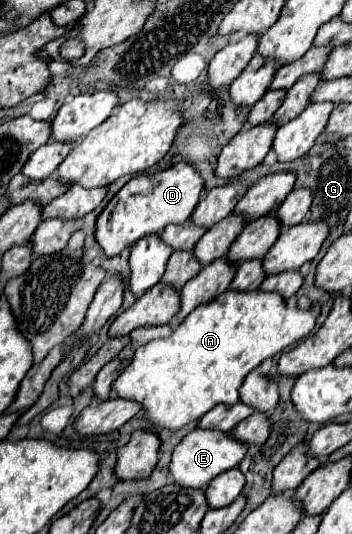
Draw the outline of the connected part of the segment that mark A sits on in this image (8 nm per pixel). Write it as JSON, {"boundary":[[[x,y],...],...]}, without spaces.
{"boundary":[[[227,289],[213,301],[199,305],[195,311],[183,319],[183,323],[165,339],[155,339],[135,351],[129,367],[119,375],[113,383],[111,397],[131,399],[139,403],[145,411],[145,417],[151,425],[161,429],[179,431],[191,421],[203,417],[215,405],[231,405],[239,401],[239,387],[243,379],[259,367],[265,359],[283,353],[287,347],[295,345],[299,339],[307,337],[315,327],[315,319],[319,315],[319,307],[311,307],[307,311],[293,307],[289,309],[279,293],[265,293],[261,289],[255,291],[231,291]]]}

